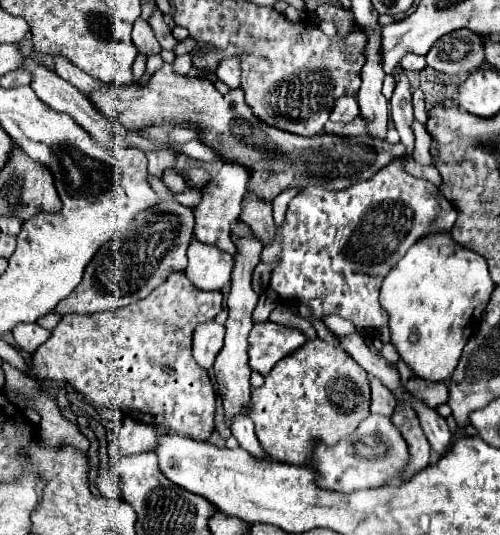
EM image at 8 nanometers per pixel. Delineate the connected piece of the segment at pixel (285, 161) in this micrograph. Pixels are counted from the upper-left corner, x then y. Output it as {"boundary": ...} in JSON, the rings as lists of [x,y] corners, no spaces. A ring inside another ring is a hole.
{"boundary":[[[163,63],[163,67],[157,69],[145,85],[139,85],[139,83],[129,83],[125,87],[107,85],[107,87],[91,91],[87,97],[99,113],[103,113],[107,119],[123,125],[125,129],[165,125],[165,123],[197,123],[197,125],[201,125],[201,129],[203,129],[201,137],[211,147],[215,147],[223,155],[225,161],[241,161],[241,163],[247,163],[249,167],[255,167],[255,175],[251,177],[249,193],[251,195],[267,195],[267,199],[275,197],[277,193],[281,193],[287,187],[305,189],[311,183],[323,183],[323,187],[343,189],[343,187],[349,187],[351,183],[369,179],[371,175],[375,175],[375,171],[379,171],[389,161],[389,143],[385,139],[367,137],[367,135],[363,135],[363,137],[339,137],[339,135],[327,135],[327,133],[303,137],[303,135],[281,131],[277,127],[263,123],[253,113],[253,109],[245,103],[241,87],[231,89],[229,93],[221,95],[211,79],[179,75],[173,71],[173,65],[169,63]]]}

